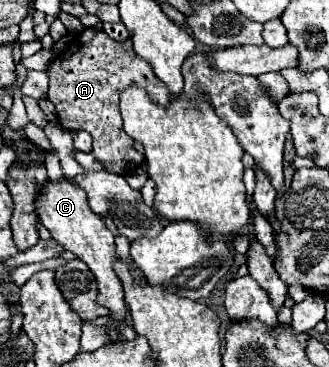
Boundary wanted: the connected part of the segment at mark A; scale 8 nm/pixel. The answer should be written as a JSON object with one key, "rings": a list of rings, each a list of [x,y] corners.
{"rings":[[[86,28],[78,38],[62,50],[52,66],[46,70],[50,78],[48,100],[56,106],[58,122],[68,130],[88,130],[94,138],[90,154],[110,172],[126,174],[138,168],[144,160],[142,154],[134,150],[132,138],[122,128],[122,118],[118,110],[120,92],[126,88],[144,88],[152,102],[158,106],[170,104],[168,88],[154,76],[152,66],[144,62],[132,50],[132,42],[114,42],[106,32],[98,32],[96,28]]]}

